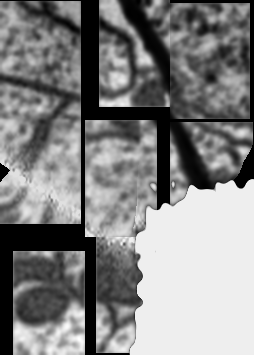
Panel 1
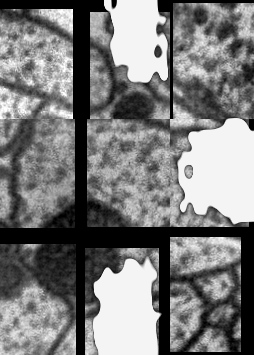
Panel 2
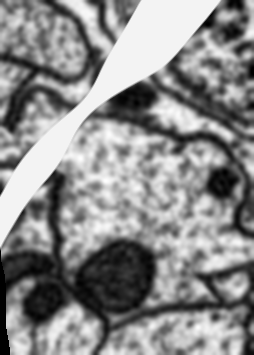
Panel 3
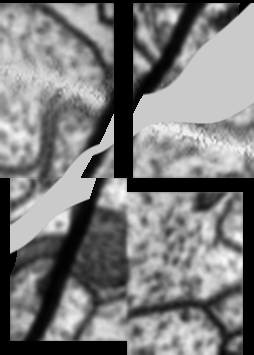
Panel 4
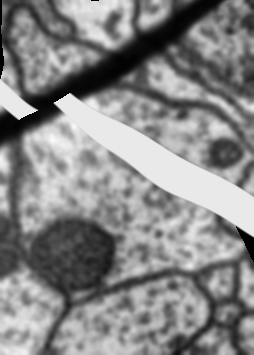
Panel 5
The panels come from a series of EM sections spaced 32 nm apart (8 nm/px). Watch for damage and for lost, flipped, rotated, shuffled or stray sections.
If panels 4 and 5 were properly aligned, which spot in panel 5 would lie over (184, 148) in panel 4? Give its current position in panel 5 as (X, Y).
(171, 117)

